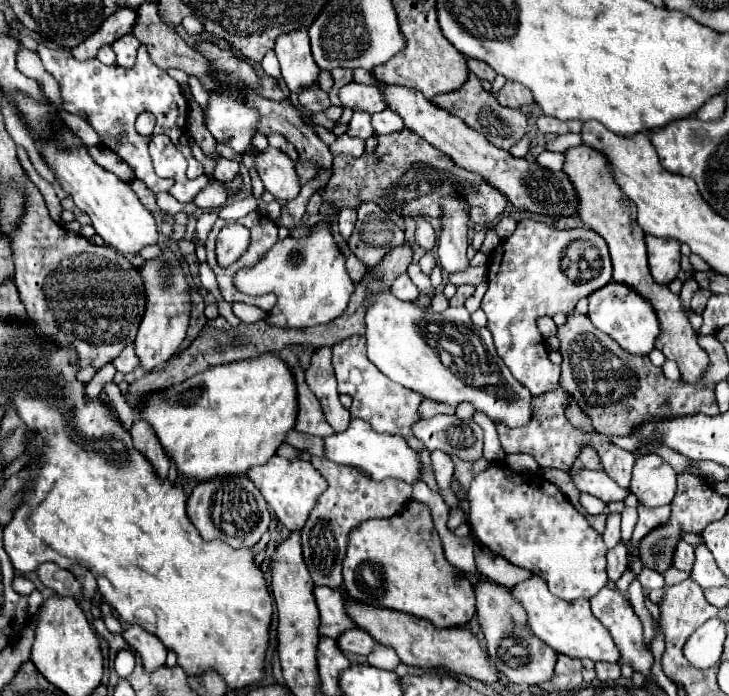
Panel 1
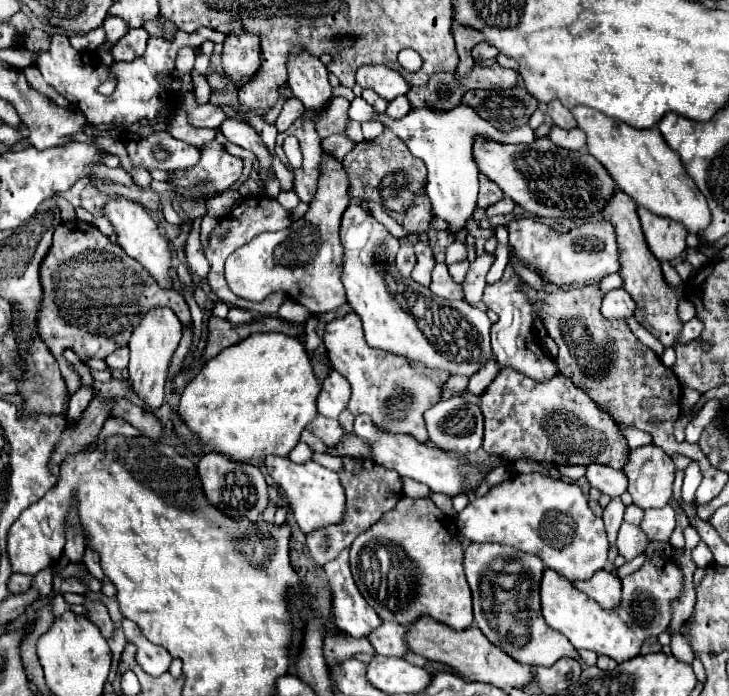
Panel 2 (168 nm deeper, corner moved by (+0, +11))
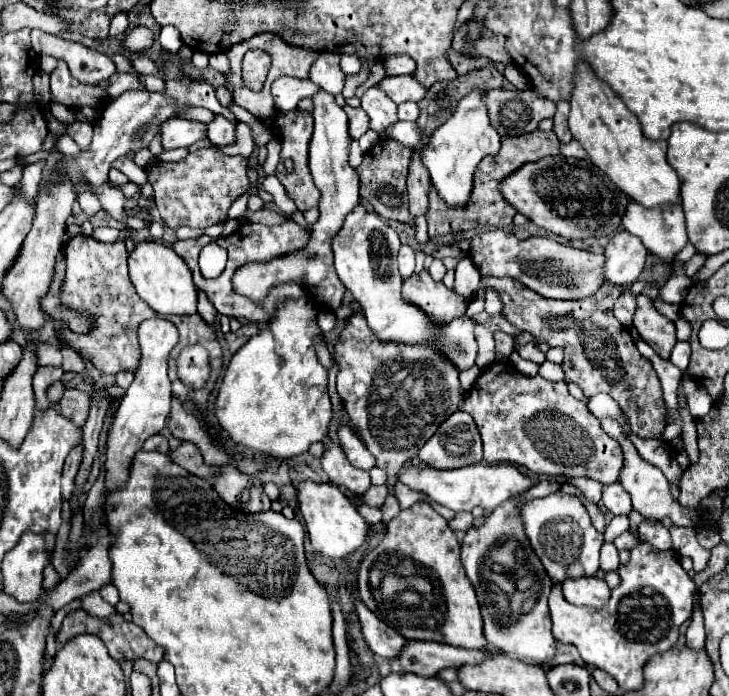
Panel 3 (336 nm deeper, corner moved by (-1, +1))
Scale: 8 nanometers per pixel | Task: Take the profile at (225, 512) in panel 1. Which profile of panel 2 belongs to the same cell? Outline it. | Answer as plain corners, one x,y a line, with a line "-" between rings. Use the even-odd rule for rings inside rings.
208,452
198,462
198,476
204,486
206,500
232,520
258,522
268,506
268,484
264,480
264,474
260,472
260,468
248,462
236,462
218,452

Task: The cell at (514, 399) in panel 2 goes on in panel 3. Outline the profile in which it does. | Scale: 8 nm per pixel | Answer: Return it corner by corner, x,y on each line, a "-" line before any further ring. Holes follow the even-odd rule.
509,360
485,366
461,404
479,428
485,460
521,464
545,476
585,476
601,484
619,480
623,466
621,446
609,438
583,400
575,400
565,382
549,382
541,376
523,376

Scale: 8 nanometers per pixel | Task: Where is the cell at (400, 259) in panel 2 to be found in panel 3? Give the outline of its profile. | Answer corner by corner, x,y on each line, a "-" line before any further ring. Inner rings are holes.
403,244
399,250
399,272
403,278
409,278
413,274
415,268
415,252
411,250
411,246

